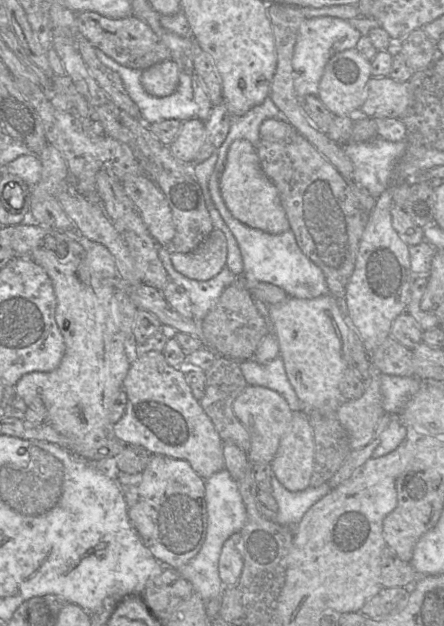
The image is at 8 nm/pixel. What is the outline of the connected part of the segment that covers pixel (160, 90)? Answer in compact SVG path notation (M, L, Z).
M173 60L157 63L142 71L141 84L155 97L166 97L179 85L180 66Z

